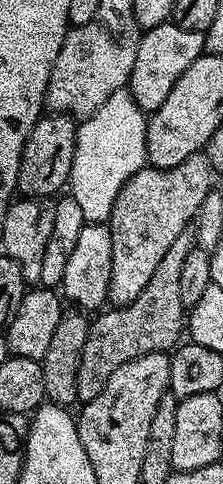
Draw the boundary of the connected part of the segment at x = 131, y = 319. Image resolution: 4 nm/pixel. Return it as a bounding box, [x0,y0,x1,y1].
[76,230,196,401]

